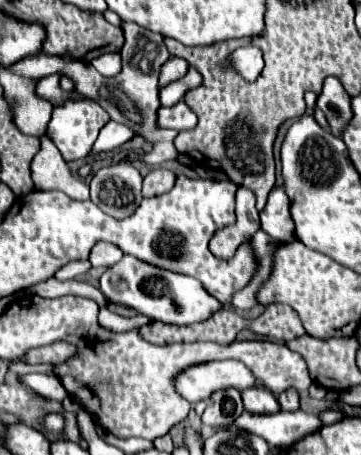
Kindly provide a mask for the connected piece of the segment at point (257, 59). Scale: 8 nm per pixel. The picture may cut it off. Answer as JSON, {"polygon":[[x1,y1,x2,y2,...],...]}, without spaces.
{"polygon":[[246,46,230,55,229,64,242,78,254,82,264,67,263,55,260,49]]}

